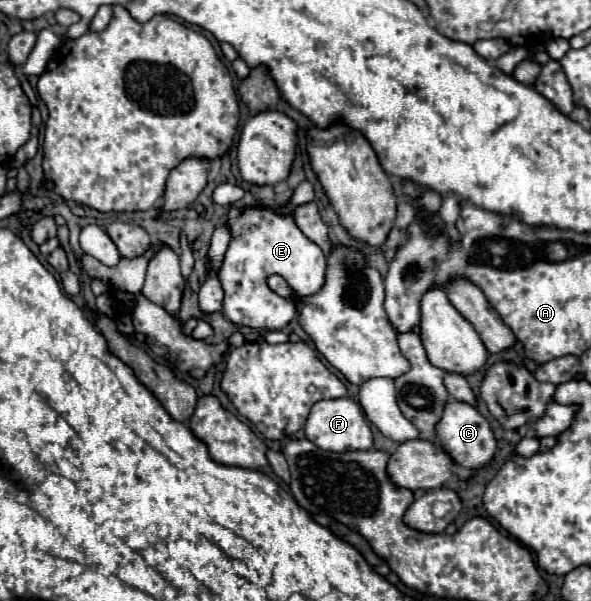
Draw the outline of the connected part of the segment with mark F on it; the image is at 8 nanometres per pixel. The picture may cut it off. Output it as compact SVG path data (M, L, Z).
M348 397L342 399L324 399L312 405L308 421L304 425L304 435L316 447L324 451L366 451L372 449L372 431L368 419L364 417L358 403Z

